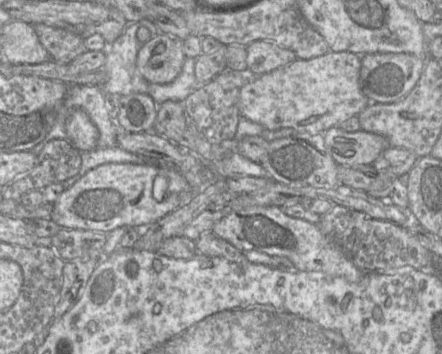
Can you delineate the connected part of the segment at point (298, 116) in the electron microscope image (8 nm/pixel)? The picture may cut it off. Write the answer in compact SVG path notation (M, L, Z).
M329 51L308 60L292 63L256 77L240 88L240 116L276 131L292 128L300 133L324 134L352 116L358 116L370 101L359 84L361 56L343 51Z

